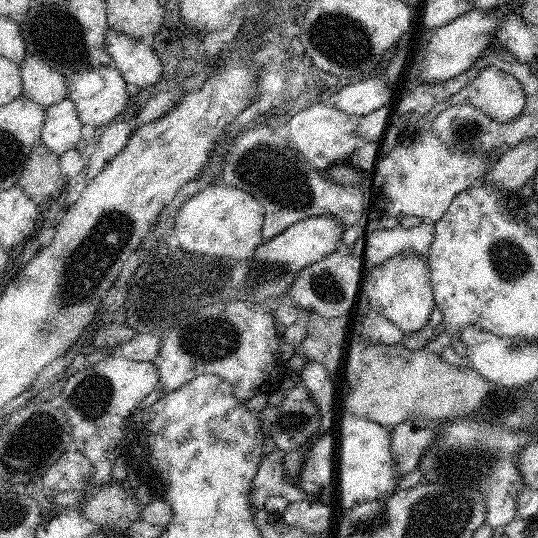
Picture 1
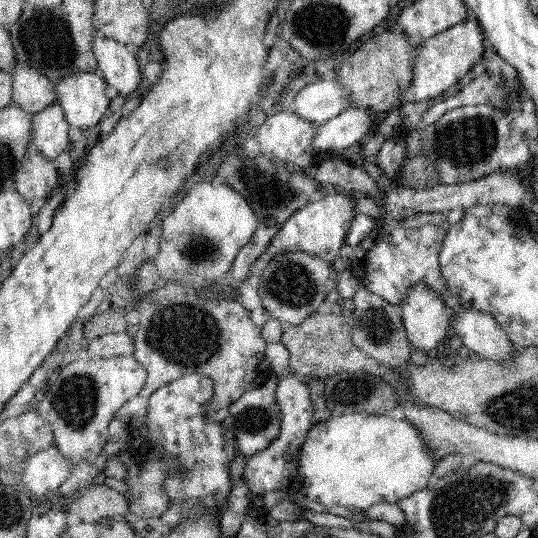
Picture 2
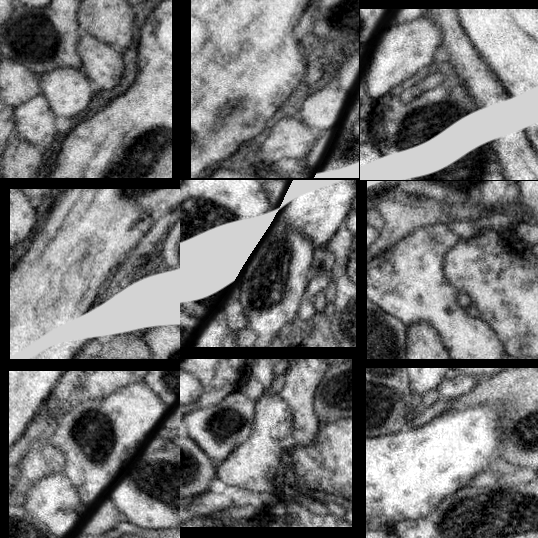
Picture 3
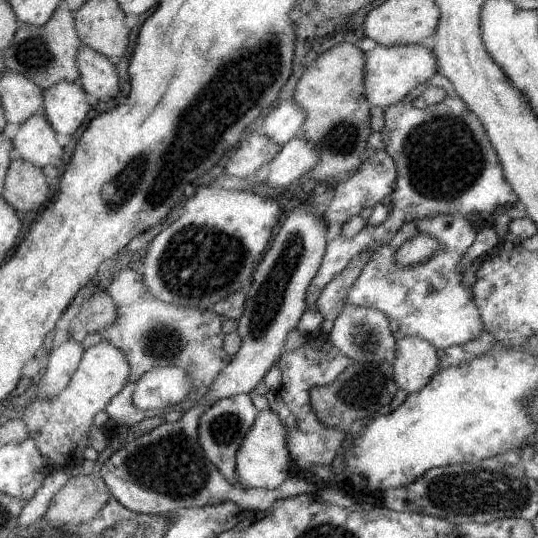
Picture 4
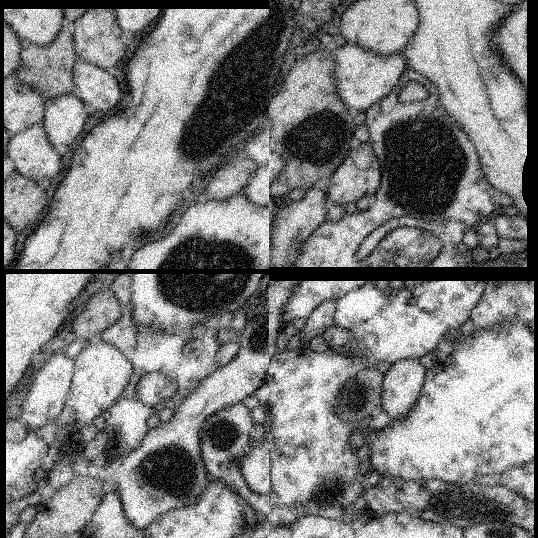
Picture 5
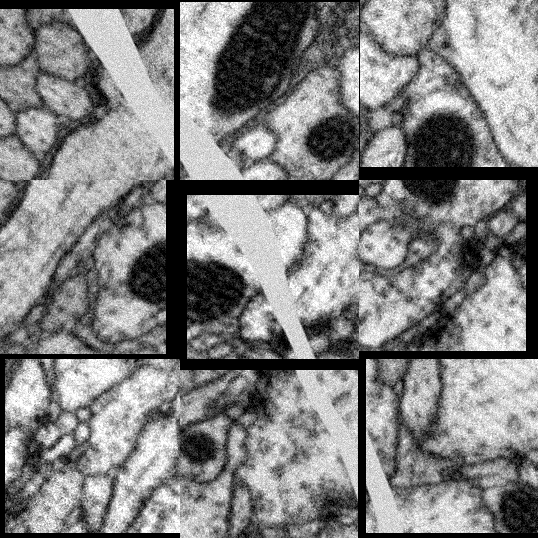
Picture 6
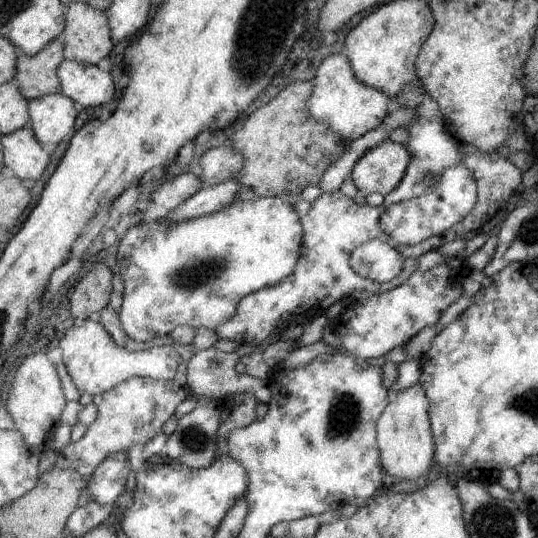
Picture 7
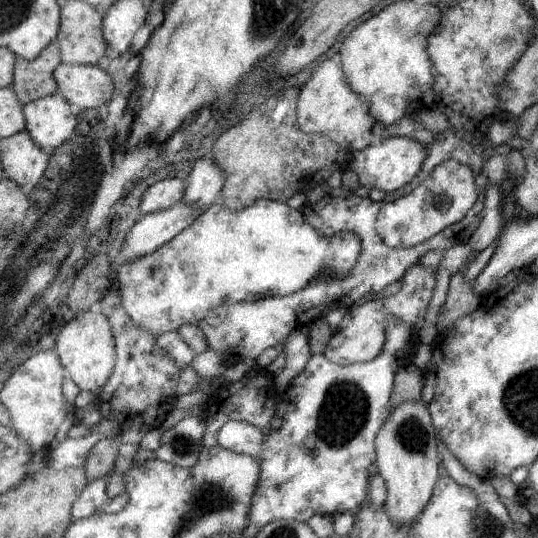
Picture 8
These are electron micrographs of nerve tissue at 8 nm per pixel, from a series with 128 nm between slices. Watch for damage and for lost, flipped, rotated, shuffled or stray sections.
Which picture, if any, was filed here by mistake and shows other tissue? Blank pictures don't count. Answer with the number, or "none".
none

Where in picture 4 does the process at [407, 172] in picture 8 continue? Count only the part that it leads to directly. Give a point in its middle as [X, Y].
[372, 184]

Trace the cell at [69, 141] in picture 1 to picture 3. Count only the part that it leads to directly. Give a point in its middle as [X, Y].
[35, 118]

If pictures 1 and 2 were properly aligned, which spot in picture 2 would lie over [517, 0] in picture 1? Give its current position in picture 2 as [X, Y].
[529, 2]

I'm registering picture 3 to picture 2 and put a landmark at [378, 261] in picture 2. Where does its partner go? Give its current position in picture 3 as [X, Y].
[380, 267]

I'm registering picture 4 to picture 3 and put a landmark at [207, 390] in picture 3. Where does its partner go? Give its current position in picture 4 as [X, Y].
[218, 389]

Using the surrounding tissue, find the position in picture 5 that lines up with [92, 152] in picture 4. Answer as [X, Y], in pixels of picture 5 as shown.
[96, 161]

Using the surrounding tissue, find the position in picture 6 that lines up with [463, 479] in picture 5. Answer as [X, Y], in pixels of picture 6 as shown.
[490, 455]

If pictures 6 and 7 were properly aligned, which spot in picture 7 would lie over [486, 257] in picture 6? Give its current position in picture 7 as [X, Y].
[491, 269]

